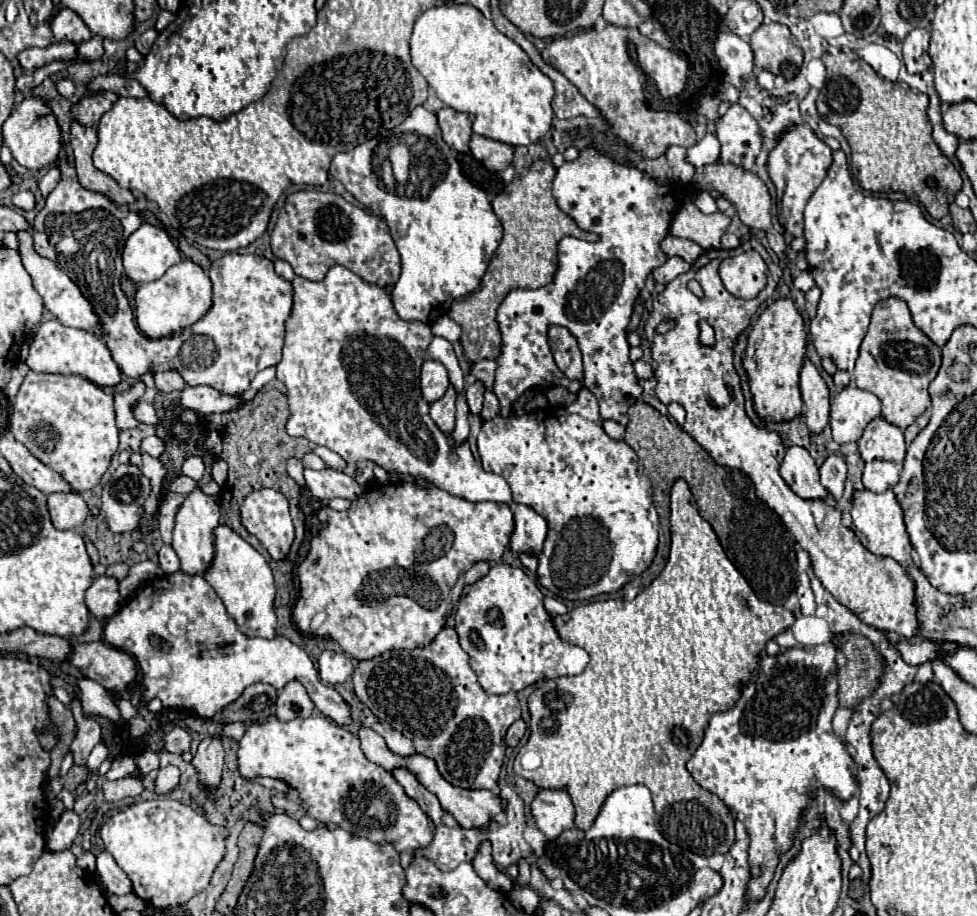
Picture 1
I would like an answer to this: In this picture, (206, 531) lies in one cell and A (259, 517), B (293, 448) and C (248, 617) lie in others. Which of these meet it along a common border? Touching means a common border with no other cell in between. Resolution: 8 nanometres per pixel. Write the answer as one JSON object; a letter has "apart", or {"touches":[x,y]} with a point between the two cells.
{"A":"apart","B":{"touches":[219,510]},"C":{"touches":[214,548]}}

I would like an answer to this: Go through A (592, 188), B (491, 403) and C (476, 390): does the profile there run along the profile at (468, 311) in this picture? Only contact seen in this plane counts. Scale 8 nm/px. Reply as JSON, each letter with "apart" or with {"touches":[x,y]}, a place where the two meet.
{"A":{"touches":[557,258]},"B":"apart","C":"apart"}

